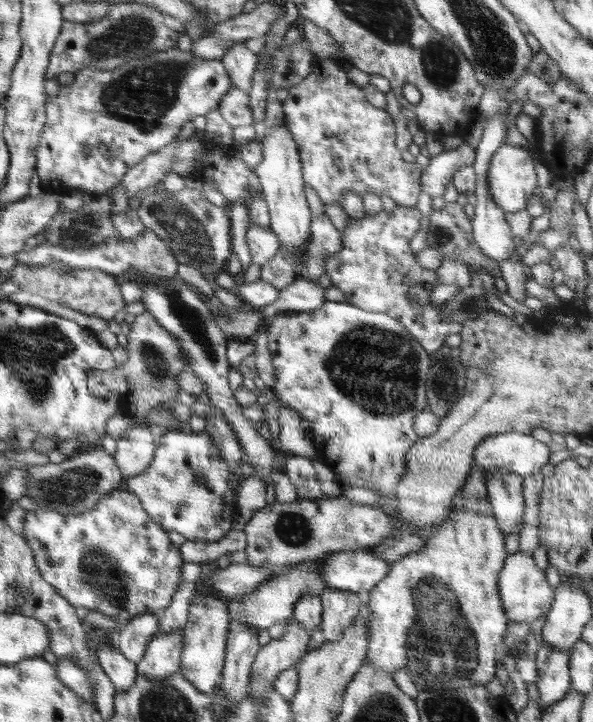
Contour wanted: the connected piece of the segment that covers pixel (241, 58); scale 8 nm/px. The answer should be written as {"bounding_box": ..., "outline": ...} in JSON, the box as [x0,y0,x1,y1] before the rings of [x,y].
{"bounding_box":[221,41,257,94],"outline":[[[245,41],[234,43],[227,48],[221,62],[233,86],[249,94],[251,78],[257,66],[257,55],[245,45]]]}

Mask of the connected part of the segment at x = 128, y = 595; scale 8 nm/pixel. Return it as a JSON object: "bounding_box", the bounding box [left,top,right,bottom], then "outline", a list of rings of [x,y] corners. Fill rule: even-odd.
{"bounding_box":[23,486,184,626],"outline":[[[124,486],[109,492],[92,510],[82,514],[65,517],[40,508],[26,511],[23,528],[40,576],[72,606],[111,616],[120,626],[128,624],[138,614],[150,612],[160,617],[179,587],[184,563],[179,548],[172,545],[167,531],[142,508],[140,499]]]}

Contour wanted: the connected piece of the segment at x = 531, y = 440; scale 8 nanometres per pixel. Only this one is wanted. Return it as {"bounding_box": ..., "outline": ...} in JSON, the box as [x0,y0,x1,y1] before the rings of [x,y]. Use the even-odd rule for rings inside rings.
{"bounding_box":[472,432,550,482],"outline":[[[510,432],[510,433],[502,433],[502,434],[495,434],[494,436],[485,438],[482,442],[480,442],[480,444],[478,446],[476,446],[476,448],[473,450],[473,458],[472,458],[472,467],[477,466],[477,470],[481,470],[481,473],[483,474],[483,476],[485,477],[485,482],[486,482],[486,476],[487,474],[489,474],[489,470],[493,470],[493,468],[495,466],[497,466],[498,468],[504,468],[509,470],[509,472],[516,472],[518,473],[520,476],[526,476],[527,474],[534,474],[536,472],[539,472],[544,466],[546,466],[546,464],[548,463],[548,458],[550,458],[550,447],[549,443],[542,443],[538,440],[536,440],[531,434],[524,434],[522,432]]]}

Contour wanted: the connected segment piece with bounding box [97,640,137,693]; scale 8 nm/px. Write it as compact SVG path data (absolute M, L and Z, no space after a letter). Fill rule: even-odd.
M109 640L105 644L97 642L97 658L104 674L114 685L115 691L128 690L136 680L136 662L130 662L116 647L116 643Z

